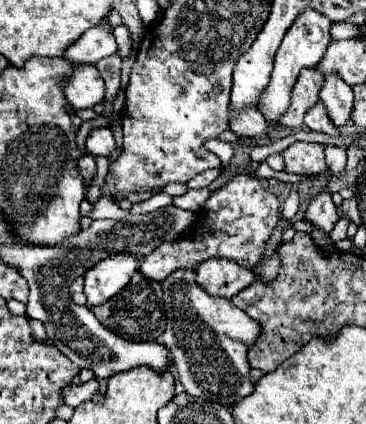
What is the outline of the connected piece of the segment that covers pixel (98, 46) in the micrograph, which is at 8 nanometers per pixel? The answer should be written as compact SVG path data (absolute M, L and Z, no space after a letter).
M94 26L86 30L74 44L70 44L62 54L62 58L74 64L96 64L98 60L114 54L116 50L118 46L114 34Z

